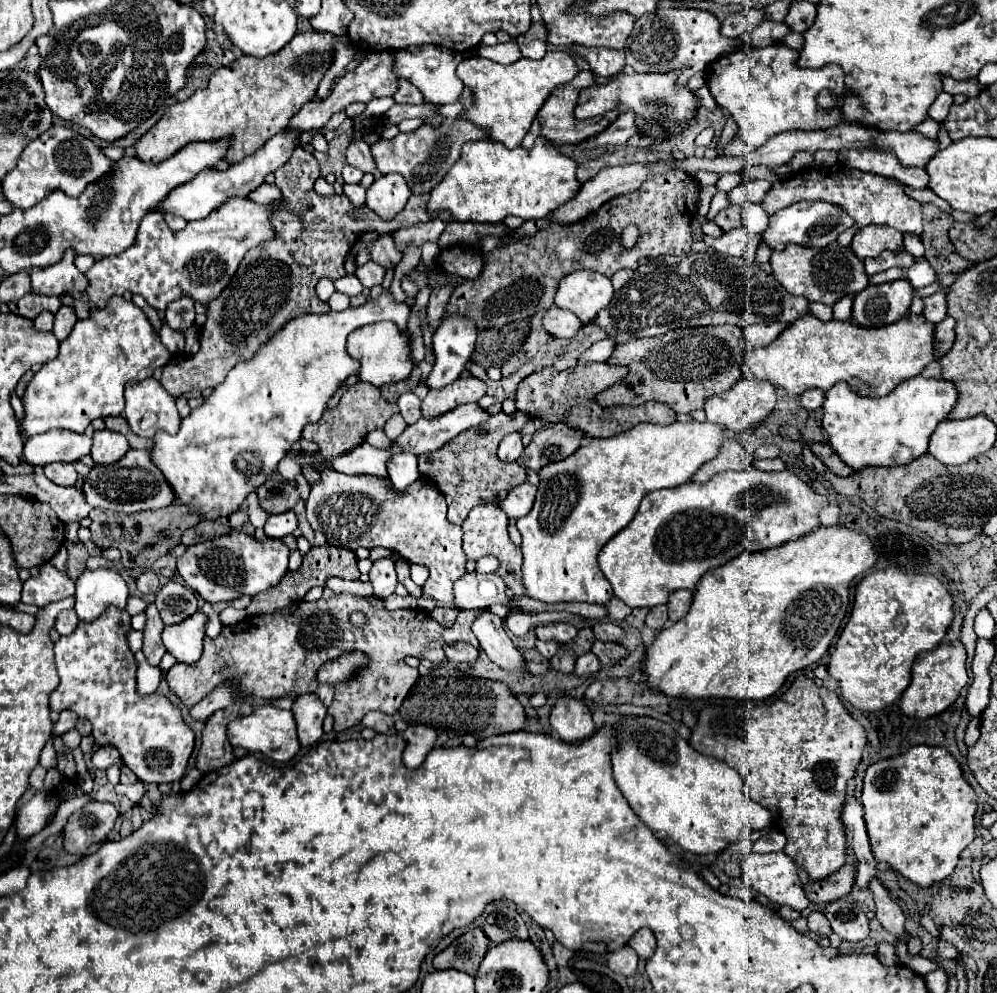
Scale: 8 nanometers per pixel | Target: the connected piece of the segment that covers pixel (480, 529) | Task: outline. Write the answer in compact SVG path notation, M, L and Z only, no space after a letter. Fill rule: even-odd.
M493 503L477 505L467 515L461 529L463 529L463 551L465 551L467 559L481 559L485 555L497 557L499 567L497 567L495 575L499 575L505 581L505 585L513 597L517 597L517 599L525 597L523 595L523 581L521 581L521 549L517 545L513 545L507 535L507 515L503 511L499 511L499 507Z

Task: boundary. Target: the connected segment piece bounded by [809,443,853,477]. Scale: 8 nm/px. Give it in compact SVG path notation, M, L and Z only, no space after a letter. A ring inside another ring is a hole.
M811 443L809 447L811 447L811 451L813 451L833 473L837 473L839 477L847 477L847 475L853 473L853 469L851 469L847 463L841 461L841 457L833 451L833 447L831 447L829 443Z

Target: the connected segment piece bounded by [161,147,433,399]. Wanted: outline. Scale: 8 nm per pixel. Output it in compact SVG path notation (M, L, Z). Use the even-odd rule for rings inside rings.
M301 147L295 149L291 159L275 171L275 185L283 193L283 203L271 217L275 239L263 243L263 247L247 251L231 283L209 303L207 321L199 337L199 351L191 357L171 359L163 367L161 385L169 395L179 399L191 391L217 387L237 363L249 361L291 319L305 313L329 313L331 307L317 297L315 285L321 277L339 279L345 275L343 259L351 251L357 235L371 229L393 233L401 227L433 219L427 211L429 195L411 195L405 209L393 221L385 223L369 207L353 207L345 195L317 195L314 183L319 177L318 161Z

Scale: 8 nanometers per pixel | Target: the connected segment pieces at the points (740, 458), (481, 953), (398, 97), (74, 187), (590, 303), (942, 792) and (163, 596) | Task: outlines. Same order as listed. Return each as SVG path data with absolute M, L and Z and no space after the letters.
M729 439L721 447L721 451L719 451L719 455L715 459L701 465L701 469L693 475L691 481L705 483L705 481L709 481L713 475L717 475L721 471L743 471L743 469L747 469L751 465L751 461L753 461L753 457L745 451L741 441Z
M475 927L461 937L457 937L445 951L433 957L435 969L459 969L469 975L475 975L479 963L483 961L489 949L489 939L483 929Z
M399 79L399 89L393 95L397 103L411 103L411 105L421 105L425 99L419 95L419 89L413 83L407 83L407 79Z
M53 125L21 153L17 167L5 175L1 191L13 203L13 207L29 209L43 197L47 197L53 189L61 189L67 195L77 197L87 183L93 183L103 175L109 175L111 169L113 161L107 159L93 141L75 133L71 127Z
M573 271L565 275L559 283L555 305L575 313L581 323L591 323L595 315L609 305L613 299L613 285L611 281L595 271Z
M915 745L897 757L869 765L861 803L875 859L889 863L921 887L949 877L959 853L977 837L977 793L965 781L955 757L941 747Z
M169 581L159 589L159 593L155 595L155 605L165 625L181 623L199 609L197 595L189 587L175 581Z

